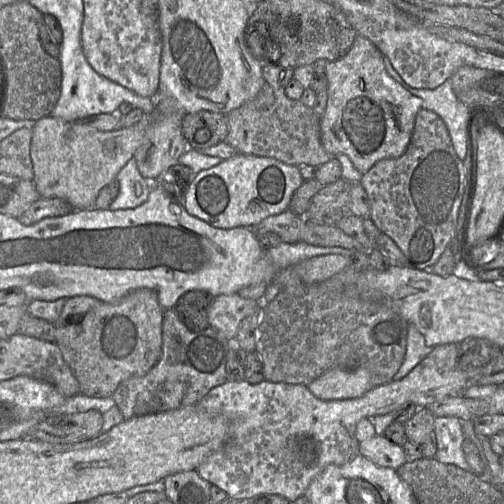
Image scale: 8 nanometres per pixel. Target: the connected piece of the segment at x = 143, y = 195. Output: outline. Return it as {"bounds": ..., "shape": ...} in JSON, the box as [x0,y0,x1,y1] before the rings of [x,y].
{"bounds":[110,157,152,210],"shape":[[[135,157],[126,163],[116,179],[119,182],[119,193],[111,202],[110,210],[132,209],[147,201],[152,182],[141,175]]]}

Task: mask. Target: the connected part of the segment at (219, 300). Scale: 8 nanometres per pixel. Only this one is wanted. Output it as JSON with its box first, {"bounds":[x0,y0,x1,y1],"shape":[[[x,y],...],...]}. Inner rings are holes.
{"bounds":[208,294,262,339],"shape":[[[239,294],[212,297],[208,307],[209,326],[227,339],[235,339],[240,322],[262,308],[261,301],[243,298]]]}

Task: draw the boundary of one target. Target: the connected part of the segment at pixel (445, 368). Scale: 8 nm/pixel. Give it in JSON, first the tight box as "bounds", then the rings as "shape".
{"bounds":[196,343,481,502],"shape":[[[449,343],[433,347],[432,351],[399,381],[375,386],[362,397],[354,399],[320,400],[302,384],[274,383],[266,380],[250,384],[245,380],[227,380],[222,385],[212,388],[197,403],[198,408],[208,414],[224,416],[228,420],[229,431],[224,445],[208,456],[196,471],[202,479],[219,487],[230,498],[238,501],[261,494],[279,495],[290,502],[304,497],[310,483],[326,467],[344,465],[357,455],[361,455],[355,435],[356,426],[361,419],[389,414],[405,403],[427,407],[431,403],[445,397],[457,396],[469,387],[476,386],[474,378],[481,372],[481,367],[461,369],[458,366],[458,345]]]}

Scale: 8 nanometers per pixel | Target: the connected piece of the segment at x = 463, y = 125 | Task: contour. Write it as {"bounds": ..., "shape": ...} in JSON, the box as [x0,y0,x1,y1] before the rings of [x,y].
{"bounds":[383,55,475,162],"shape":[[[383,55],[388,74],[407,91],[422,99],[422,108],[435,112],[444,121],[457,156],[468,162],[470,129],[475,119],[469,107],[455,95],[450,79],[435,89],[417,89],[408,85],[395,70],[390,60]]]}

